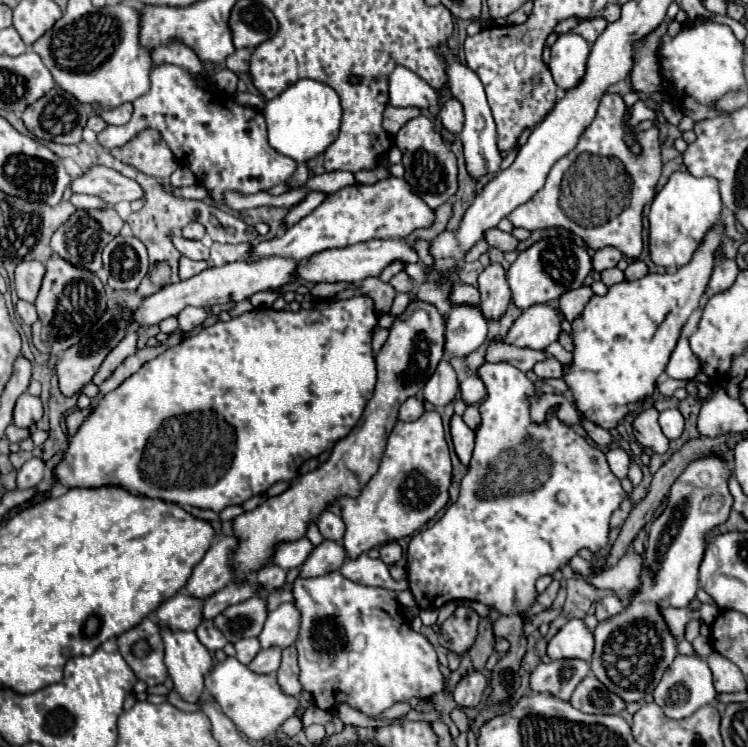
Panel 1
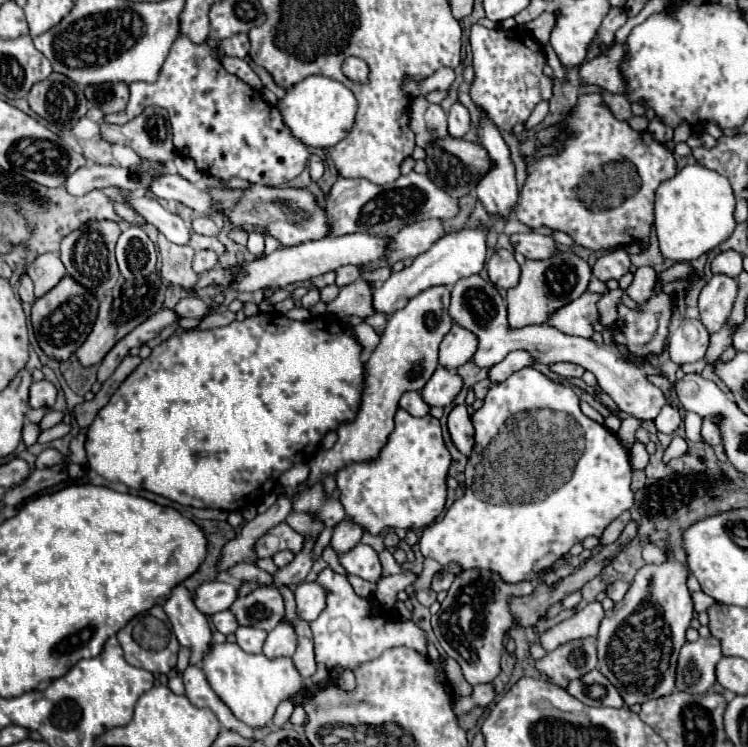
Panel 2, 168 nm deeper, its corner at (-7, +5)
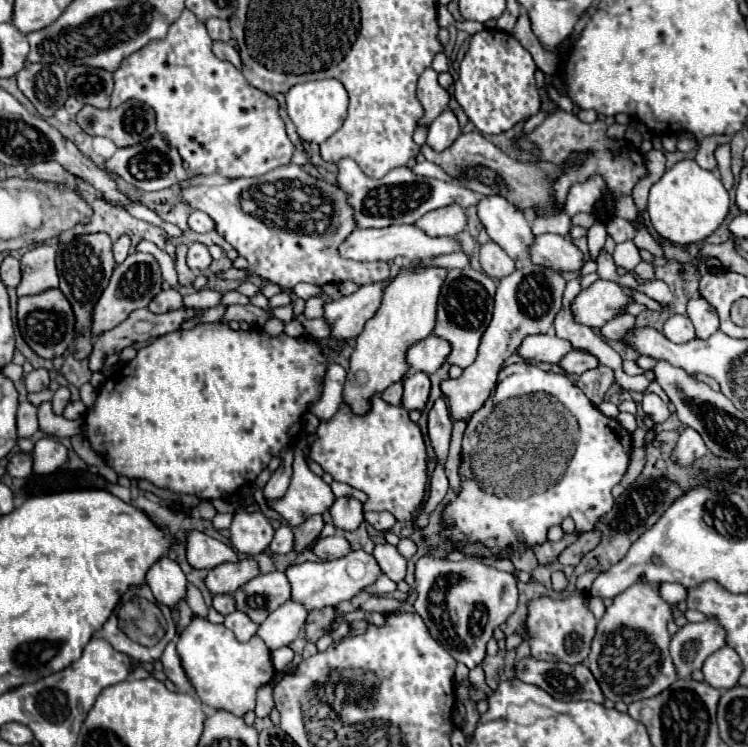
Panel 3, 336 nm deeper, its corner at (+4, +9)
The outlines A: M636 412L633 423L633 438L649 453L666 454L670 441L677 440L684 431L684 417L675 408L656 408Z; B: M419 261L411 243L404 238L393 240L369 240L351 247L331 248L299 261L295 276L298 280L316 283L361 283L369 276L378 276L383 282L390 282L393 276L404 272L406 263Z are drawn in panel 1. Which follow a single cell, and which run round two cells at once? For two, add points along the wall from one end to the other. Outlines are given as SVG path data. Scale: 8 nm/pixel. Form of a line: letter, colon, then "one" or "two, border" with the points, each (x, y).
A: two, border (660, 408), (658, 411), (658, 425), (663, 435), (669, 441)
B: two, border (406, 262), (401, 259), (394, 259), (381, 271), (380, 276)

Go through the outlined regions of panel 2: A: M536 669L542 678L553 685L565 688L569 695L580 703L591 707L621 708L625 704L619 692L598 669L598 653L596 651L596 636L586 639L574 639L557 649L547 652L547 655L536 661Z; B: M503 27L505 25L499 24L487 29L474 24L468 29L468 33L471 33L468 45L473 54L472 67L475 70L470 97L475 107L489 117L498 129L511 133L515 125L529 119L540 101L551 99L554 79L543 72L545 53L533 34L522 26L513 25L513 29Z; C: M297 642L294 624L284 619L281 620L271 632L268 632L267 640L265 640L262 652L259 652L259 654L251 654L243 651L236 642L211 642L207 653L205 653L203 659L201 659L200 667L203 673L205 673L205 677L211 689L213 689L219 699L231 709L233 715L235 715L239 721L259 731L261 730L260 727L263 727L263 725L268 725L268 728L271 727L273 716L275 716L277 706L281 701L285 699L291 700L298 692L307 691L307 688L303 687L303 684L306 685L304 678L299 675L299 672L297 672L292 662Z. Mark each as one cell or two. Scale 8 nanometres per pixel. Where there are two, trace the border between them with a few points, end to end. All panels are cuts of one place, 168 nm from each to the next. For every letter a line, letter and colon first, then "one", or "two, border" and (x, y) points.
A: two, border (597, 668), (592, 668), (579, 678), (574, 678), (566, 688)
B: one
C: two, border (261, 652), (268, 657), (287, 656), (291, 658)

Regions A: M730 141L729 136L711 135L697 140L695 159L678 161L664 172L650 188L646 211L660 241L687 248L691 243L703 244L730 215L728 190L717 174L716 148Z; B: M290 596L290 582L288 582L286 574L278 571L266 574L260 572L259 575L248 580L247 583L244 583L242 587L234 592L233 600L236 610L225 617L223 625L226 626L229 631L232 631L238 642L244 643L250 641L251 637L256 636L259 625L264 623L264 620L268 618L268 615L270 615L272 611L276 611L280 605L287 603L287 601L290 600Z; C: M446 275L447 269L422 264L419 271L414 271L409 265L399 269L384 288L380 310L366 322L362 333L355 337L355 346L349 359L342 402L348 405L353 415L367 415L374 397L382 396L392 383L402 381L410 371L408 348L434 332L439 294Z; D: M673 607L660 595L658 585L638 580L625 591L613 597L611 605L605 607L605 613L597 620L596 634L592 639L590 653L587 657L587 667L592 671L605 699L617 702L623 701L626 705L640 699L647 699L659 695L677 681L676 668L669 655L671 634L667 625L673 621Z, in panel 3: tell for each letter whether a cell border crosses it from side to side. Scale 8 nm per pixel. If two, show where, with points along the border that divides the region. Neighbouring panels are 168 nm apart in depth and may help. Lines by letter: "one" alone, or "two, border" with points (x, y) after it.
A: two, border (695, 159), (702, 167), (716, 172)
B: two, border (236, 610), (241, 610), (258, 626)
C: one
D: one

